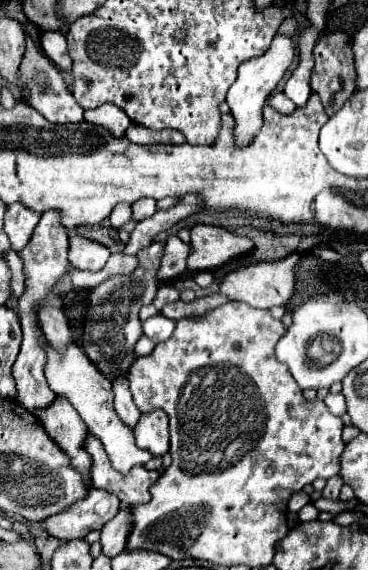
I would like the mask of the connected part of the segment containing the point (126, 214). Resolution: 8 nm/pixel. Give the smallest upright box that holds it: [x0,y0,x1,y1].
[109,204,131,228]

